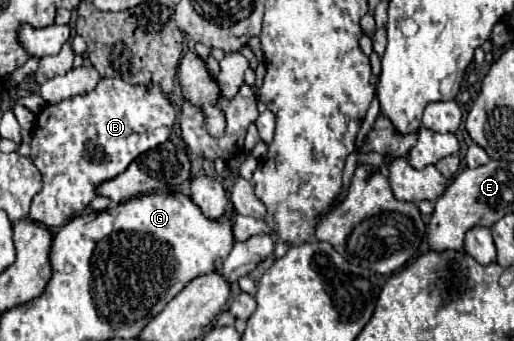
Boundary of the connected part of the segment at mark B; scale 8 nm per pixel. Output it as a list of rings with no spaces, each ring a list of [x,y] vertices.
[[[103,78],[97,84],[95,92],[89,92],[87,96],[73,96],[57,104],[47,104],[37,116],[31,140],[31,160],[43,176],[43,188],[33,196],[31,202],[31,220],[47,228],[57,228],[69,222],[73,216],[81,214],[95,198],[95,184],[115,178],[139,154],[163,144],[171,134],[173,122],[175,108],[167,100],[159,84],[131,86],[123,78]]]

